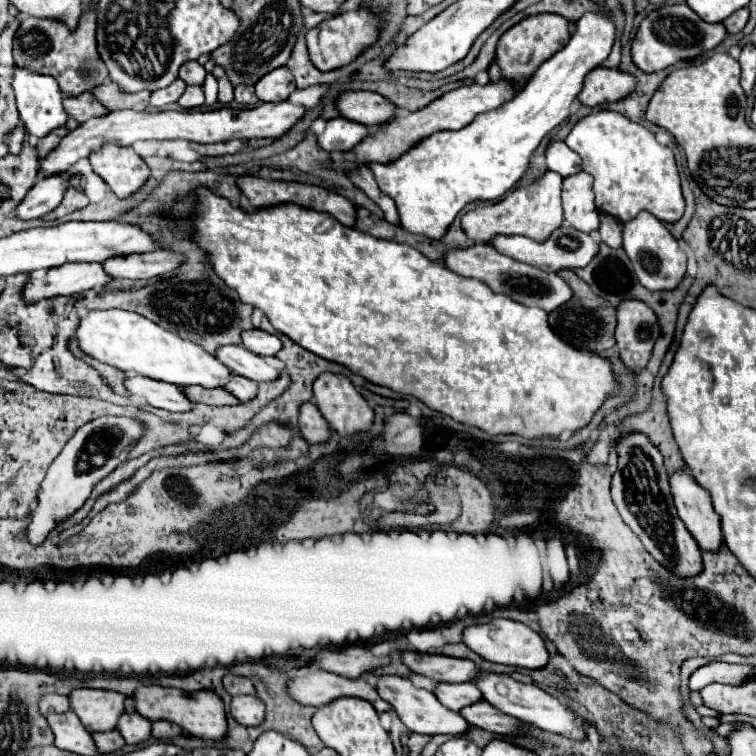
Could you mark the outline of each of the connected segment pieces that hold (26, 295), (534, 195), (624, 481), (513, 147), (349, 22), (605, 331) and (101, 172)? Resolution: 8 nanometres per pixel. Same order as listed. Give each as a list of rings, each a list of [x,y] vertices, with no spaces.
[[[69,263],[57,269],[43,269],[29,275],[21,299],[25,303],[43,301],[57,295],[73,295],[85,289],[101,289],[111,277],[97,263]]]
[[[547,171],[537,181],[517,187],[509,195],[505,195],[501,201],[485,207],[477,207],[473,211],[467,211],[461,219],[465,233],[473,241],[489,243],[493,235],[505,233],[505,235],[525,235],[535,241],[545,241],[557,227],[563,223],[563,205],[561,205],[561,181],[563,177],[559,173]]]
[[[631,431],[619,437],[617,457],[619,463],[611,481],[611,497],[623,521],[633,529],[633,533],[639,535],[645,549],[669,571],[677,573],[679,577],[697,575],[703,569],[701,549],[697,541],[693,541],[689,529],[685,529],[685,523],[677,517],[667,481],[667,471],[659,449],[651,443],[645,433]]]
[[[587,11],[575,23],[569,43],[547,59],[509,103],[479,115],[459,131],[437,131],[417,141],[417,147],[407,149],[397,161],[369,163],[379,189],[395,201],[401,225],[411,233],[441,239],[469,201],[493,201],[513,189],[541,139],[569,117],[569,107],[579,95],[585,75],[609,57],[613,41],[613,15]]]
[[[369,7],[357,9],[357,11],[347,11],[341,15],[335,15],[323,23],[319,23],[315,29],[307,33],[307,49],[311,55],[313,65],[319,71],[331,71],[337,67],[345,67],[353,63],[361,49],[369,49],[373,41],[377,41],[377,21],[381,21],[381,13],[373,11]]]
[[[565,269],[565,271],[557,271],[559,277],[563,277],[563,281],[573,289],[573,297],[557,307],[555,311],[549,313],[549,325],[551,329],[565,339],[565,343],[573,345],[575,349],[581,351],[589,351],[589,353],[597,353],[601,355],[603,351],[609,351],[615,347],[615,325],[617,325],[617,317],[615,317],[615,307],[609,305],[603,297],[595,295],[589,285],[585,285],[585,281],[581,281],[573,271]]]
[[[113,141],[91,153],[89,161],[93,171],[111,187],[117,197],[135,193],[149,177],[145,161],[133,151],[133,147],[123,147]]]

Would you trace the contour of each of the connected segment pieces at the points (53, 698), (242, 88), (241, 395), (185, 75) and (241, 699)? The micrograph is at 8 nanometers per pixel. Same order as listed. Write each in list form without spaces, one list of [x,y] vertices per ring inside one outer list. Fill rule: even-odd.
[[[45,695],[39,703],[39,709],[43,715],[47,713],[65,713],[71,709],[69,705],[69,697],[65,695]]]
[[[237,85],[235,87],[235,101],[245,107],[253,107],[255,103],[259,103],[253,85]]]
[[[233,375],[233,377],[229,377],[229,385],[225,385],[225,391],[233,393],[239,401],[249,401],[257,393],[257,383],[249,381],[241,375]]]
[[[187,61],[187,65],[181,65],[181,69],[179,69],[179,77],[187,85],[203,85],[205,73],[207,73],[205,67],[199,65],[197,61]]]
[[[257,695],[233,697],[231,715],[245,727],[257,727],[265,719],[265,703]]]

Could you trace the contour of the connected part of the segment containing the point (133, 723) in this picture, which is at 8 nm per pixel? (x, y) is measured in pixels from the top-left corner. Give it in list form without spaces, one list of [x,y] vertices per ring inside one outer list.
[[[125,713],[125,717],[119,719],[117,729],[129,745],[139,745],[151,737],[151,721],[139,713]]]

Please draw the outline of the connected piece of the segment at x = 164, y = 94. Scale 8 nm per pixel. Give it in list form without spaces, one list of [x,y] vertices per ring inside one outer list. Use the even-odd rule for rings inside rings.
[[[177,77],[177,81],[173,81],[173,85],[151,93],[151,101],[149,101],[149,103],[151,103],[153,107],[163,107],[163,105],[169,105],[169,103],[175,103],[175,101],[179,101],[179,97],[183,95],[185,87],[187,87],[187,85]]]

